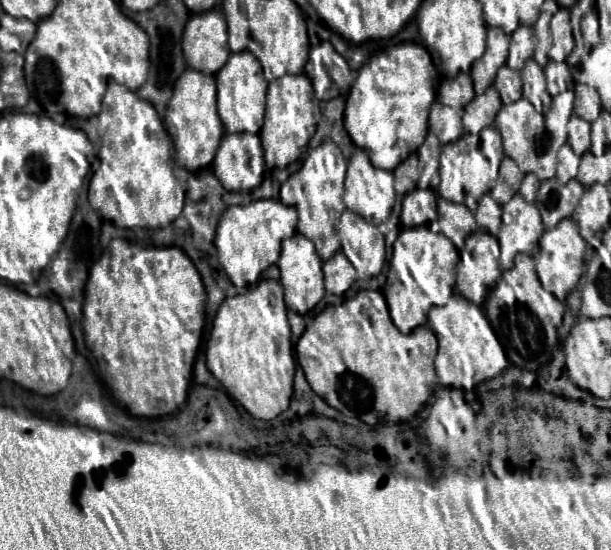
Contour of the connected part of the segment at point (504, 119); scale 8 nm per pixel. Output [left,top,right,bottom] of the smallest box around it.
[494,97,570,181]

